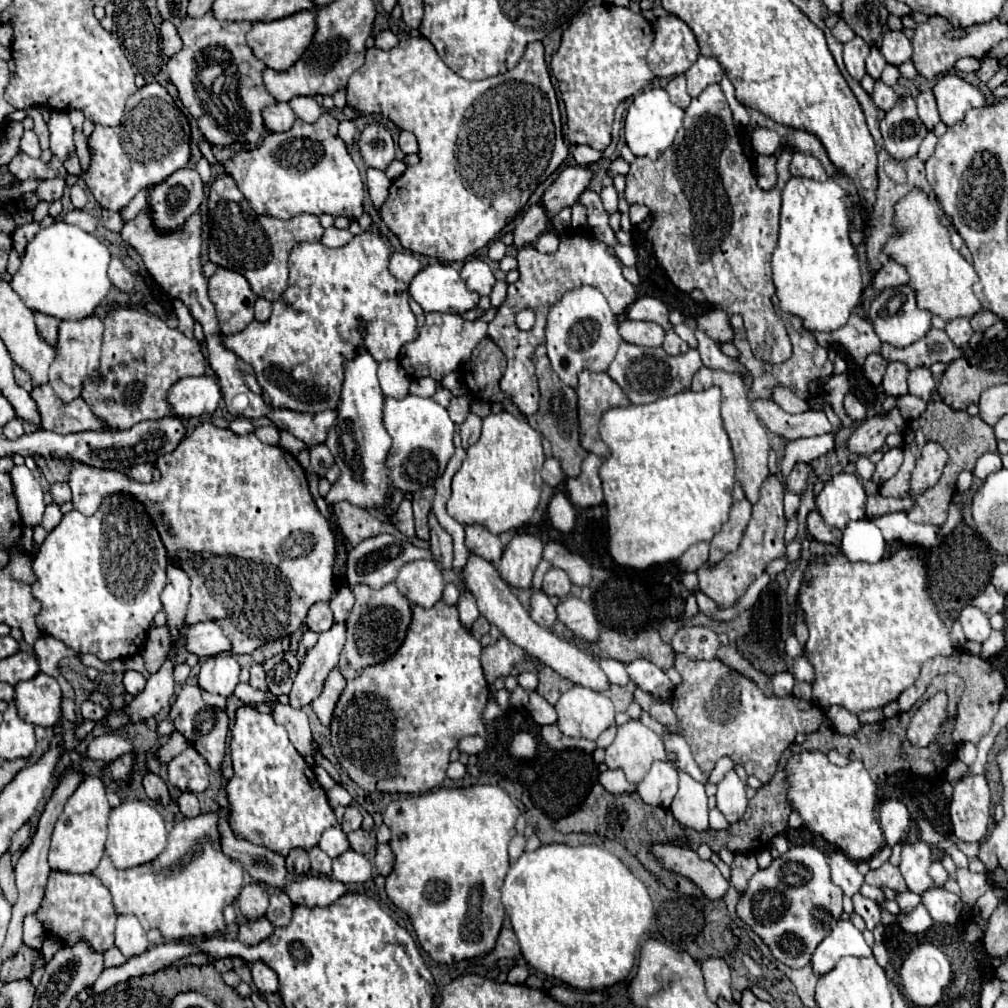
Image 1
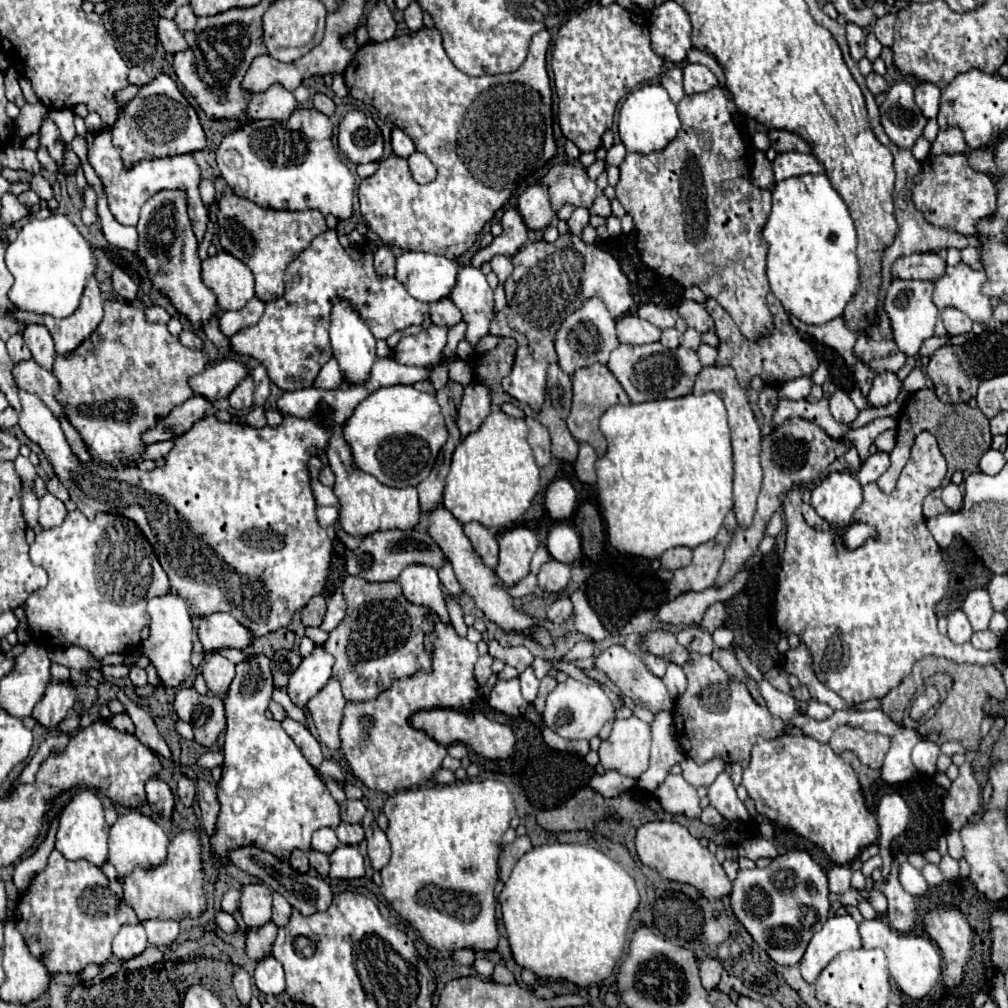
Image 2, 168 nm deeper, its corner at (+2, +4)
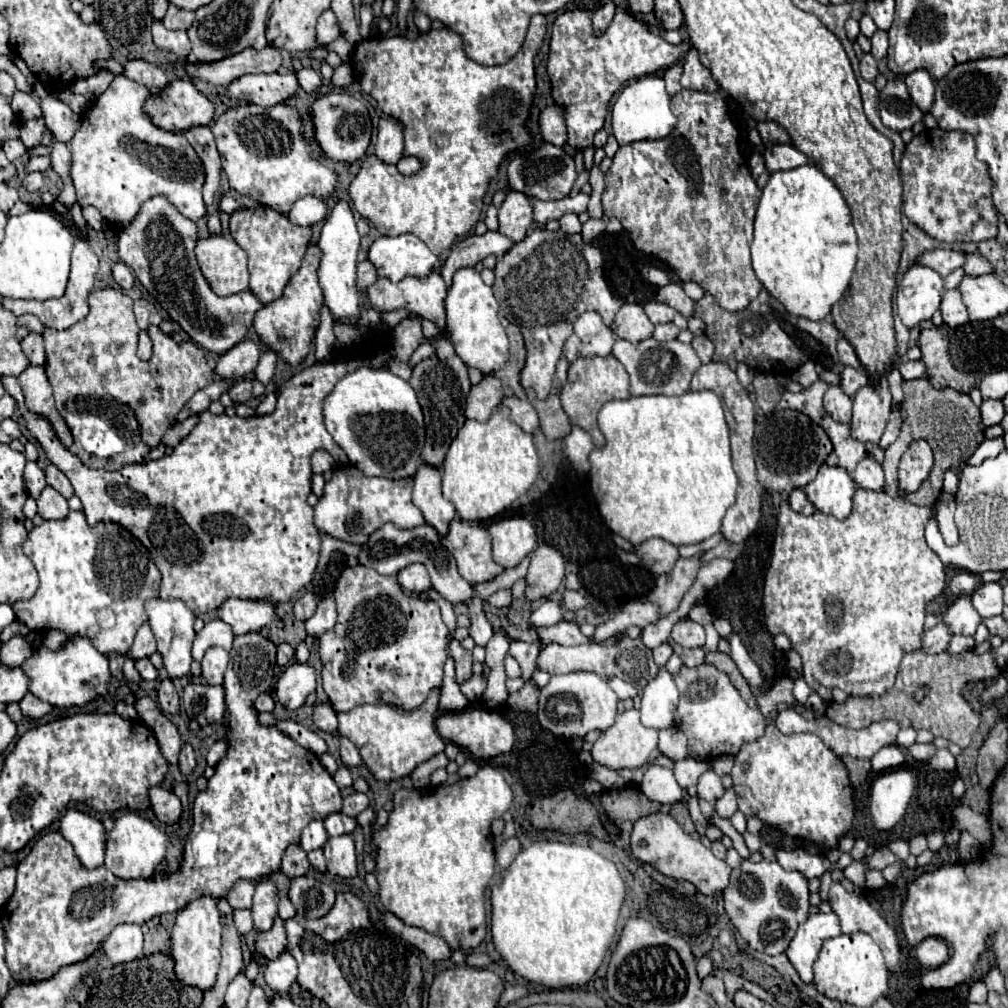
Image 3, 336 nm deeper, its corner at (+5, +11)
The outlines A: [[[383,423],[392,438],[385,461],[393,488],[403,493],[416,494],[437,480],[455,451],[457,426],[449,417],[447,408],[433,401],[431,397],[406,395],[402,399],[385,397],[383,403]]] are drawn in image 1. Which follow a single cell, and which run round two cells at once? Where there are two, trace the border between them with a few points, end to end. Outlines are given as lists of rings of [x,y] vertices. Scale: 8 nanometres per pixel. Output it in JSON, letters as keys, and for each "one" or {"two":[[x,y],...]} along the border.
{"A":"one"}

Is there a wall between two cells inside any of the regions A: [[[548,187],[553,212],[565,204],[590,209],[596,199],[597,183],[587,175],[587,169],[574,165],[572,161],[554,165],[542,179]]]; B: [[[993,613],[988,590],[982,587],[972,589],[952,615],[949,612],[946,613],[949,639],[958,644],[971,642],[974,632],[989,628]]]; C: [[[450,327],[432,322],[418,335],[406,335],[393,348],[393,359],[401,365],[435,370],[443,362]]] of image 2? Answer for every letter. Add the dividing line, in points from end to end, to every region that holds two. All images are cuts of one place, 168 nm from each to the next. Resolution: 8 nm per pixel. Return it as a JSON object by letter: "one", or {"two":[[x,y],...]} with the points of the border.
{"A":"one","B":{"two":[[959,606],[968,619],[975,631]]},"C":"one"}

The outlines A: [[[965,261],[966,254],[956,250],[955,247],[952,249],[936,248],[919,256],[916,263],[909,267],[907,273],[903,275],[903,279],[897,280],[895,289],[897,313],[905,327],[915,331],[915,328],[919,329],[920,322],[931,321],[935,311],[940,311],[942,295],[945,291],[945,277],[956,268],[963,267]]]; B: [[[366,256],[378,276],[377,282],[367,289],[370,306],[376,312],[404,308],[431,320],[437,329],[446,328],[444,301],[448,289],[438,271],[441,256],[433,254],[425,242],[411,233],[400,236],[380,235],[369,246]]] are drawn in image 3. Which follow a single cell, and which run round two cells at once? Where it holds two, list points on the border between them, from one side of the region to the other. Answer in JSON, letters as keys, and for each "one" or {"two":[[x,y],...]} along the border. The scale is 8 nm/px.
{"A":{"two":[[916,263],[923,263],[932,267],[944,278]]},"B":{"two":[[437,269],[422,278],[406,275],[395,282],[378,278]]}}

